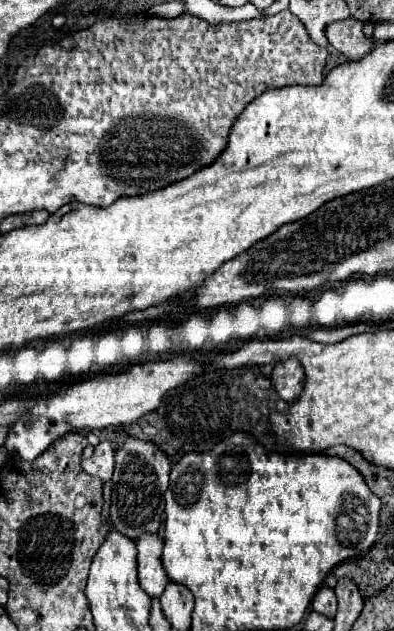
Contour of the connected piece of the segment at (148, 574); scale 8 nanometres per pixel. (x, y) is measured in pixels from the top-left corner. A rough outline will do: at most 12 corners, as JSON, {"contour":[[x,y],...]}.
{"contour":[[159,534],[137,540],[139,584],[159,596],[169,582]]}

